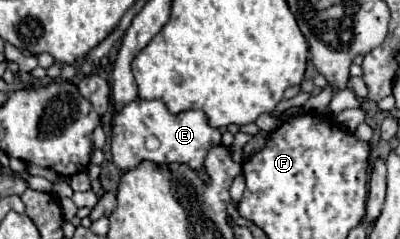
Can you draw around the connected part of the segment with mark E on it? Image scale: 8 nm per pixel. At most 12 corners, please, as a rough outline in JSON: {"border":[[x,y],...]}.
{"border":[[161,100],[113,112],[111,154],[181,162],[203,174],[221,132],[205,114],[171,114]]}

